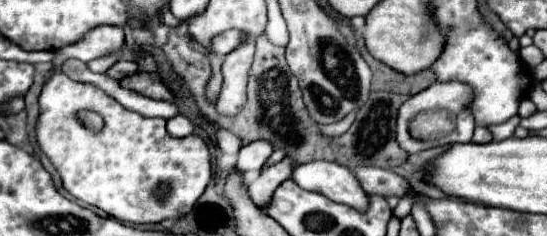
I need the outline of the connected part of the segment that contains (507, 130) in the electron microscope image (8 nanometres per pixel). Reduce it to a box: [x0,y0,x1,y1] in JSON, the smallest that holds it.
[490,116,520,140]

